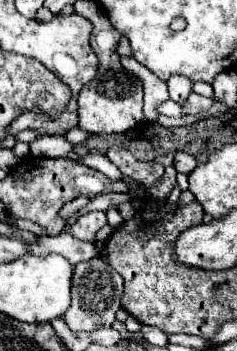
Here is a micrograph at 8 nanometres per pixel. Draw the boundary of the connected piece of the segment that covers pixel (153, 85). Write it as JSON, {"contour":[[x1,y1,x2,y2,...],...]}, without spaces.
{"contour":[[122,56,122,66,130,68,142,82,144,82,144,120,156,122,158,120,158,106,168,100,168,88,166,82,160,82,154,74,148,72,142,64,138,64,132,56]]}

